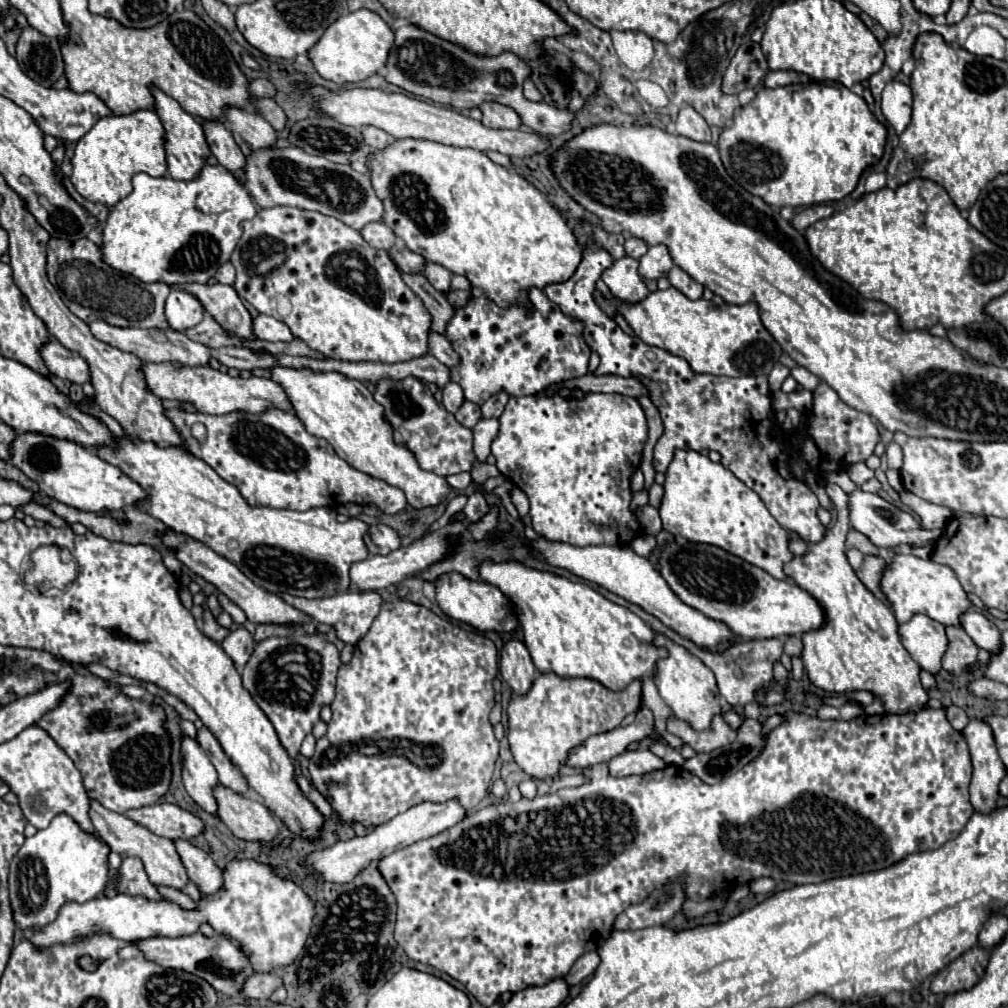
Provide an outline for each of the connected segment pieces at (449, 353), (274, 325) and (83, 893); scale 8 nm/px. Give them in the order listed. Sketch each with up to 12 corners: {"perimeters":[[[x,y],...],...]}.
{"perimeters":[[[429,333],[429,353],[447,367],[459,361],[451,343]],[[269,315],[253,319],[257,339],[293,341],[291,329]],[[71,815],[25,839],[9,895],[25,931],[109,881],[111,847]]]}

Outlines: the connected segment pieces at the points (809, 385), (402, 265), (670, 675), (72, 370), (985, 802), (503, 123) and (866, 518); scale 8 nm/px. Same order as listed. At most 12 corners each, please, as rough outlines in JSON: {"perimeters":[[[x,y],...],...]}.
{"perimeters":[[[801,365],[791,369],[791,377],[803,389],[813,391],[819,379]],[[401,249],[395,265],[403,273],[421,273],[425,257]],[[685,647],[667,649],[653,683],[673,715],[697,731],[721,713],[715,675]],[[49,339],[41,359],[51,375],[87,383],[87,365],[77,353]],[[971,719],[961,733],[969,745],[975,811],[989,813],[1007,769],[993,731]],[[483,103],[483,125],[519,129],[519,115],[499,103]],[[847,493],[851,525],[877,547],[925,545],[927,531],[877,493]]]}

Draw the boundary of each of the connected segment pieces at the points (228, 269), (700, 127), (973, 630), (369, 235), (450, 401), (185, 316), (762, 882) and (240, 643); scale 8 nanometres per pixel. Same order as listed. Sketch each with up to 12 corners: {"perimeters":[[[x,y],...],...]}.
{"perimeters":[[[223,263],[215,279],[223,285],[235,283],[235,267]],[[689,105],[679,111],[675,133],[711,143],[709,125]],[[981,613],[959,617],[965,633],[991,653],[999,629]],[[381,221],[367,223],[359,233],[375,249],[395,245],[395,233]],[[455,383],[443,387],[443,407],[457,413],[463,405],[463,389]],[[171,289],[165,317],[175,331],[203,319],[203,307],[191,293]],[[767,877],[749,883],[753,893],[769,893],[775,889],[775,881]],[[235,627],[221,647],[237,667],[249,661],[255,641],[245,627]]]}

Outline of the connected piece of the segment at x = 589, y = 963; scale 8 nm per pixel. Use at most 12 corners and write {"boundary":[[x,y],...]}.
{"boundary":[[597,951],[575,961],[565,975],[569,985],[577,985],[599,965]]}

